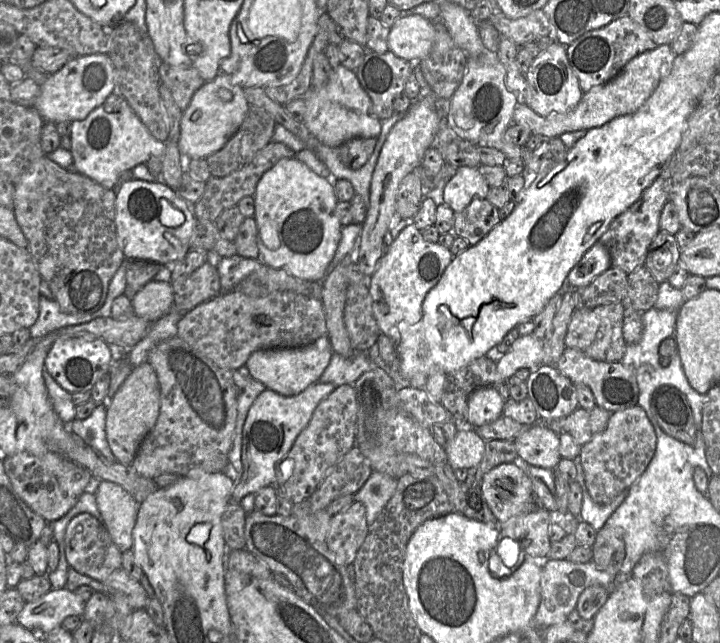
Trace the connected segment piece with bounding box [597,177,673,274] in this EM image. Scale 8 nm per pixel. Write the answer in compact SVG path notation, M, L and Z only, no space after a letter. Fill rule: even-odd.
M657 177L630 207L610 223L608 229L597 242L600 242L607 248L611 258L611 267L621 268L627 274L630 274L637 268L645 265L649 245L660 232L660 214L669 200L672 185L670 179L665 180Z

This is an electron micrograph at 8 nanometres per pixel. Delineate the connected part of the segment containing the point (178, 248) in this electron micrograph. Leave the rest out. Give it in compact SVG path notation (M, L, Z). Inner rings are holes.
M133 179L120 183L116 188L115 225L117 239L127 260L141 260L165 266L175 264L190 250L190 239L196 224L192 205L180 197L176 190L161 181L147 182Z

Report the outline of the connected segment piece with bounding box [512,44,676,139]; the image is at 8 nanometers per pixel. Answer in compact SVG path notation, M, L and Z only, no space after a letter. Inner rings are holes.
M658 45L632 58L611 80L584 93L575 108L564 114L552 114L542 117L527 104L518 104L513 113L513 124L527 127L533 135L547 139L559 137L566 132L589 130L604 125L615 115L639 108L653 93L661 79L670 70L676 54L671 45Z

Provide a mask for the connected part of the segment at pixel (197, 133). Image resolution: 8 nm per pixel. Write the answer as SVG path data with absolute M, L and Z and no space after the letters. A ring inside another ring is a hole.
M219 73L213 80L206 81L194 93L182 115L179 149L184 159L206 159L222 149L243 123L249 107L244 88L235 84L230 75ZM220 89L229 90L232 99L228 102L222 101L218 96Z

